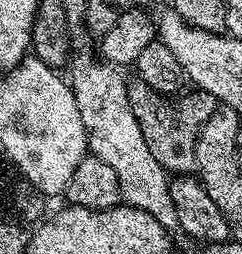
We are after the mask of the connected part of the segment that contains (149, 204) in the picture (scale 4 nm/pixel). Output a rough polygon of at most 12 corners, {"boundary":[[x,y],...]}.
{"boundary":[[73,57],[89,155],[122,200],[177,229],[171,177],[152,158],[121,71]]}

